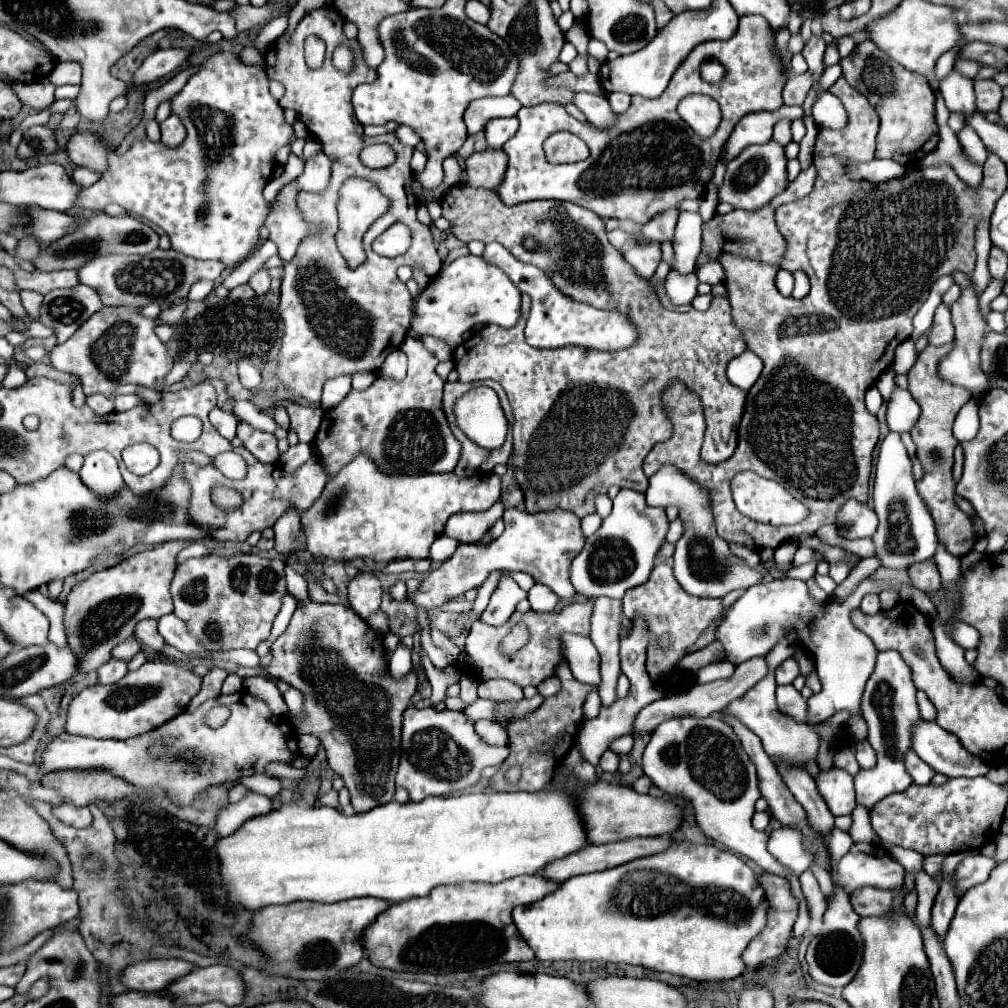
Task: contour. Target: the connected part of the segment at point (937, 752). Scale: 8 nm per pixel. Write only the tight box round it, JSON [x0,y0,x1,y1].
[911,721,989,777]

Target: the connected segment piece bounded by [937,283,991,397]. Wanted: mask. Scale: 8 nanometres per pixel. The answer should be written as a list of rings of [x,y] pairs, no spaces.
[[[973,283],[965,289],[961,289],[961,297],[951,305],[951,319],[953,319],[953,325],[955,325],[955,345],[939,361],[939,365],[937,365],[939,373],[937,375],[947,383],[969,389],[973,397],[981,397],[983,393],[987,393],[991,389],[991,383],[989,383],[987,375],[981,371],[981,365],[979,365],[979,349],[981,349],[981,341],[983,341],[987,325],[985,325],[985,319],[981,315],[981,309],[979,309],[979,297],[977,297],[977,291],[975,291]]]

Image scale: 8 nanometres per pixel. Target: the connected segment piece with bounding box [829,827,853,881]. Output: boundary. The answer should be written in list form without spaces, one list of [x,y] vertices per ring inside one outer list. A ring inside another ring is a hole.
[[[833,829],[831,831],[831,837],[829,837],[829,853],[831,853],[831,861],[833,861],[833,871],[831,871],[831,877],[835,881],[835,867],[839,863],[839,859],[849,851],[849,847],[853,845],[849,833],[841,831],[841,829]]]

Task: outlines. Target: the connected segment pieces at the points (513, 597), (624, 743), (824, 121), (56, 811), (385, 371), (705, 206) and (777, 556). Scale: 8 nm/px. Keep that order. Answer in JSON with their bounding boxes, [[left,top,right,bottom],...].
[[479,573,527,626],[609,735,633,755],[813,91,847,129],[53,803,93,829],[379,349,407,381],[699,183,715,223],[774,542,797,564]]

